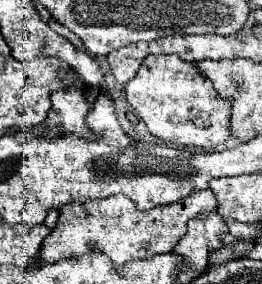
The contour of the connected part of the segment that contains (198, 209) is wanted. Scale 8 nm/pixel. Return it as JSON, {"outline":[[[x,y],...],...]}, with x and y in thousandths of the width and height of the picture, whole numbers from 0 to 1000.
{"outline":[[[805,669],[729,676],[683,711],[599,725],[576,739],[523,739],[508,711],[462,690],[416,690],[393,704],[263,711],[225,732],[233,761],[202,817],[172,838],[149,908],[164,923],[218,923],[240,908],[302,908],[340,880],[408,894],[439,937],[469,937],[515,908],[569,908],[592,894],[653,887],[714,817],[714,782],[760,768],[760,754],[805,754],[828,739],[828,697]]]}

